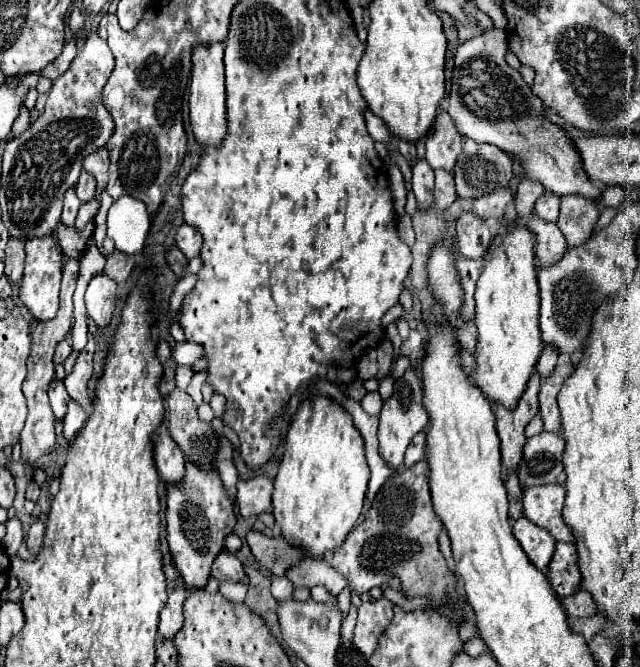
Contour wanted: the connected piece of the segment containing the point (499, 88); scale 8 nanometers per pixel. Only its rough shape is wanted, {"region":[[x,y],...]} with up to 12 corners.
{"region":[[481,11],[457,47],[459,133],[517,155],[555,195],[599,201],[571,137],[507,65]]}

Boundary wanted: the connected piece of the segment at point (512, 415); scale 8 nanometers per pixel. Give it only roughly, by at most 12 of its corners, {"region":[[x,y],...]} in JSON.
{"region":[[539,375],[515,409],[493,405],[501,461],[517,471],[525,427],[539,411]]}

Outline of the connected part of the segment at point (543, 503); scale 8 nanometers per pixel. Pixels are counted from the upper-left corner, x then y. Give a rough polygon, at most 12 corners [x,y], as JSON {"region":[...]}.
{"region":[[527,487],[525,517],[557,541],[573,541],[563,521],[565,487]]}

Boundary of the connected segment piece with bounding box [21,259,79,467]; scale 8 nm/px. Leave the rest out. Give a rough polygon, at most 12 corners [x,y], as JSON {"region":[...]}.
{"region":[[67,259],[61,307],[31,333],[23,395],[29,415],[21,459],[37,461],[55,447],[49,383],[55,345],[73,327],[79,263]]}

